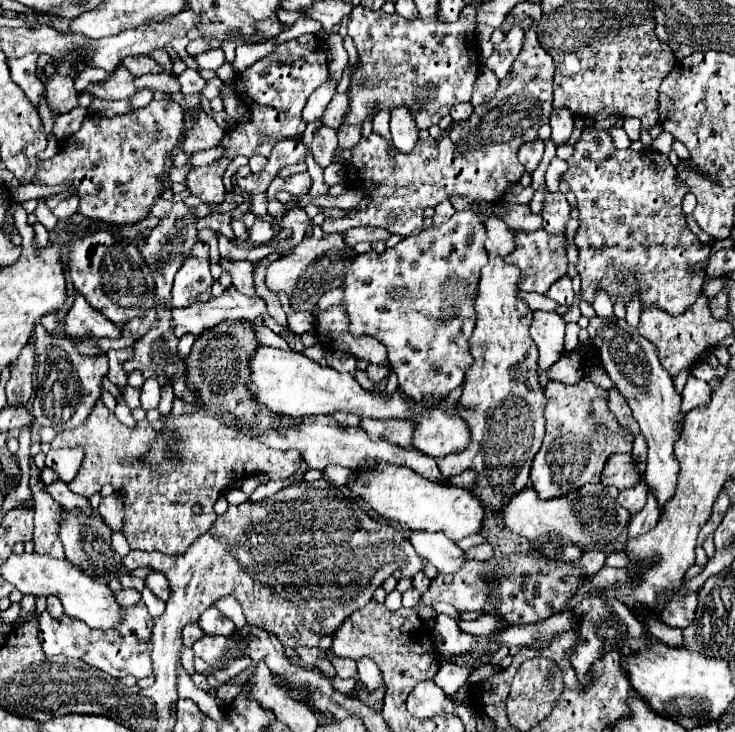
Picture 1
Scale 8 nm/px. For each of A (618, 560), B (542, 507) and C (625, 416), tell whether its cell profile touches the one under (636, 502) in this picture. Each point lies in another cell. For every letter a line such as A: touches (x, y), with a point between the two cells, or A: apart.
A: apart
B: touches (622, 505)
C: apart

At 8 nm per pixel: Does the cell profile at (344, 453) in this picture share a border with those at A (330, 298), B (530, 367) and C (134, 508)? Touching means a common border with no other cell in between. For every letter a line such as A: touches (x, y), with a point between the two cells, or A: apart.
A: apart
B: touches (438, 468)
C: touches (275, 449)

